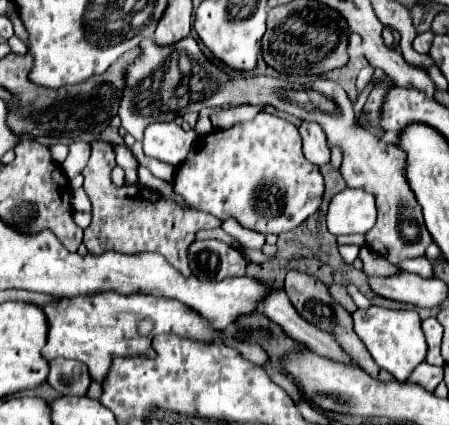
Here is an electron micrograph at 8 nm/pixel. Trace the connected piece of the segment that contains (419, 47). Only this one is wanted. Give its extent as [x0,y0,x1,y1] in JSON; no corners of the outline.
[413,32,433,54]

